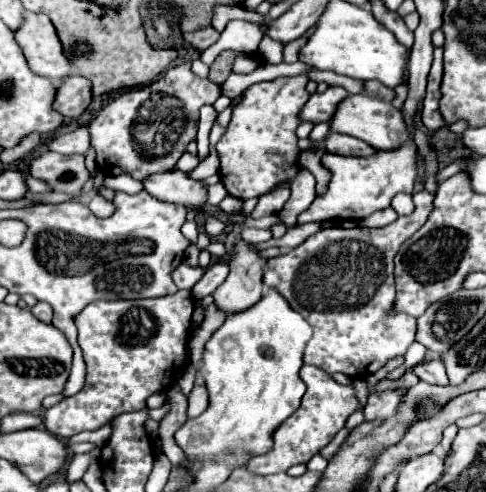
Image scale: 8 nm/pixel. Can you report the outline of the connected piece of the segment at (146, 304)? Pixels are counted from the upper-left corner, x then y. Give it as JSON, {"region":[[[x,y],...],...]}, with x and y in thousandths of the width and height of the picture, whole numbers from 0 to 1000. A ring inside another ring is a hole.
{"region":[[[366,589],[362,598],[305,610],[202,610],[181,618],[160,642],[160,699],[177,736],[173,789],[95,833],[91,862],[99,878],[123,890],[144,890],[173,874],[202,874],[251,837],[280,837],[300,829],[300,809],[317,797],[337,797],[354,785],[358,768],[379,756],[387,740],[387,683],[395,671],[391,646],[399,634],[399,602],[391,589]]]}

